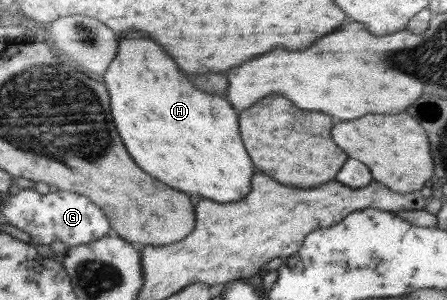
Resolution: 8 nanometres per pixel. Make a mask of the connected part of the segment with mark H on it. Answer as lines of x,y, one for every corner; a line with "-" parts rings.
139,31
125,33
119,39
117,55
105,71
103,81
111,95
111,117
117,131
131,159
145,173
173,189
183,189
183,193
187,191
189,195
201,195
217,203
236,202
249,193
251,175
255,169
243,147
235,109
227,99
195,89
157,43
145,39

